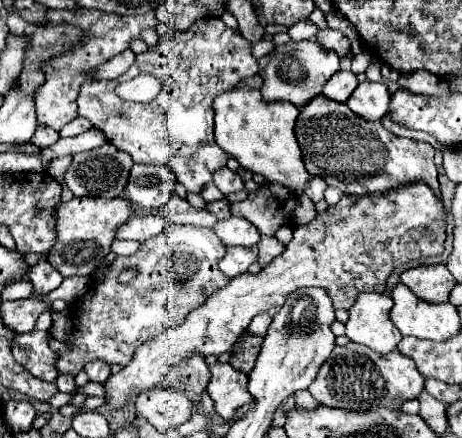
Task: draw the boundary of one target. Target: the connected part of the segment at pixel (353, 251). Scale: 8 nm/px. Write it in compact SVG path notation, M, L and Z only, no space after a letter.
M413 183L401 189L393 189L387 193L375 193L365 197L341 197L341 201L329 207L325 213L319 213L311 223L303 227L295 227L293 239L285 245L285 251L257 275L243 273L229 281L227 287L215 291L199 309L191 311L183 325L171 327L153 341L141 345L133 359L119 371L113 373L105 383L105 405L111 409L127 409L143 391L149 391L161 383L161 379L169 373L171 367L187 359L191 353L201 355L221 355L233 347L243 329L251 323L251 319L271 307L281 307L289 293L303 287L323 287L327 289L335 309L349 309L359 293L383 293L389 273L409 261L431 257L443 253L445 227L443 227L443 203L433 195L433 191L425 183Z

